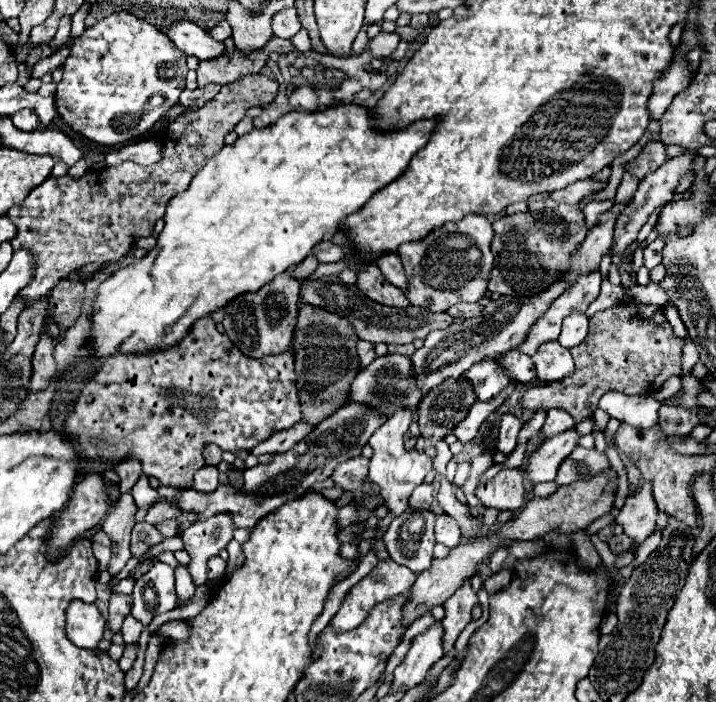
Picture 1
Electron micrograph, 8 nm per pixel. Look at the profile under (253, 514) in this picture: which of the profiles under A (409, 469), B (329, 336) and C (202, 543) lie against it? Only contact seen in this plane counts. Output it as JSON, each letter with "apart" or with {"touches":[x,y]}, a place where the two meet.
{"A":{"touches":[375,430]},"B":{"touches":[331,414]},"C":{"touches":[220,513]}}

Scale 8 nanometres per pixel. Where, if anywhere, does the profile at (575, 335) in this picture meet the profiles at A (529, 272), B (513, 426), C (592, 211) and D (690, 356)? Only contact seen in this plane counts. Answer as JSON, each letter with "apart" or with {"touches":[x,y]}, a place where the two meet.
{"A":"apart","B":"apart","C":"apart","D":"apart"}

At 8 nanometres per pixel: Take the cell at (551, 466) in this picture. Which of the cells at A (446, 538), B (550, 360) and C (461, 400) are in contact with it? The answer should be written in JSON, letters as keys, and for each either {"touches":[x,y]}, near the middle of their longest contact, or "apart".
{"A":"apart","B":"apart","C":"apart"}

